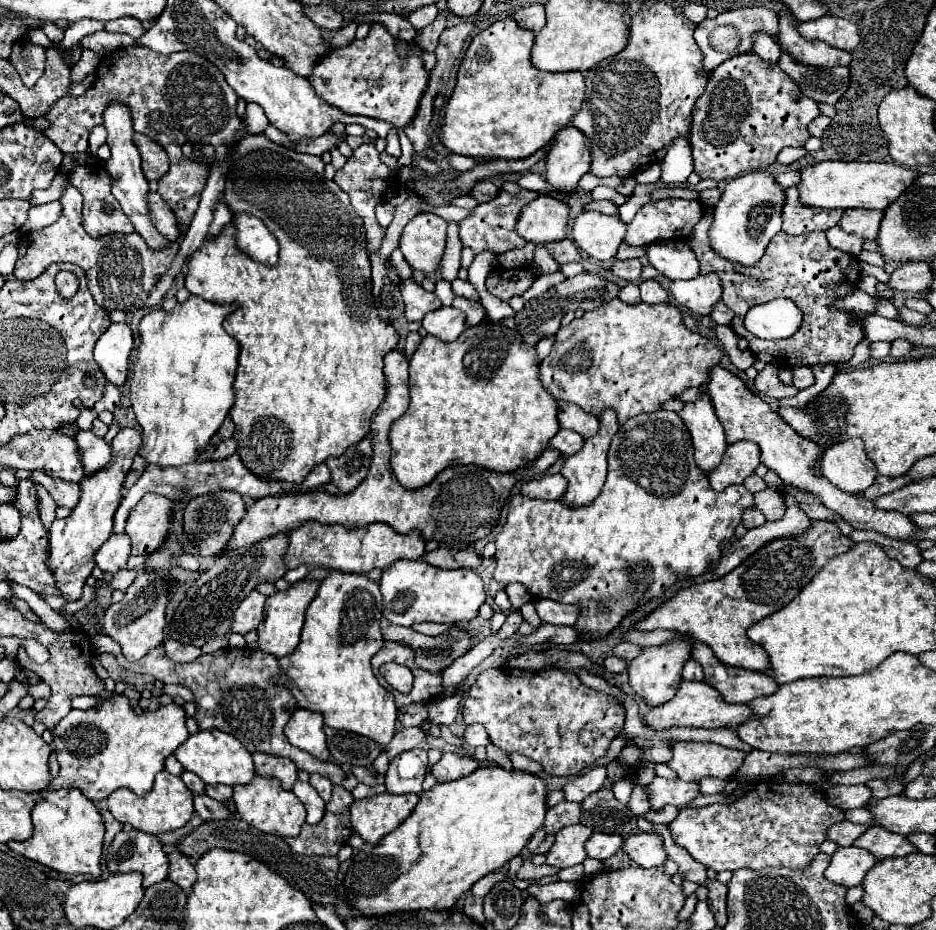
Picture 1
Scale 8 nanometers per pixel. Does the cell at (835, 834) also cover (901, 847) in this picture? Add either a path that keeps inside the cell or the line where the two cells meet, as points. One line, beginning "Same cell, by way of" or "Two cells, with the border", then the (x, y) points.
Two cells, with the border (854, 845), (855, 840), (859, 836), (861, 836), (861, 834), (864, 834), (870, 827)

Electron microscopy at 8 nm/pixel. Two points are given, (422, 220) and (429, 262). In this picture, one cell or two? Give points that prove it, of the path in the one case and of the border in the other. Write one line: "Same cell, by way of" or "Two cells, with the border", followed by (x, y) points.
Same cell, by way of (409, 240)

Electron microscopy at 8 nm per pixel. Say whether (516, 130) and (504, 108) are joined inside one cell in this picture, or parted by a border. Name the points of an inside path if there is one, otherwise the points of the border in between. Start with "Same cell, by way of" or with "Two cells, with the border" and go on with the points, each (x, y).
Same cell, by way of (522, 126)

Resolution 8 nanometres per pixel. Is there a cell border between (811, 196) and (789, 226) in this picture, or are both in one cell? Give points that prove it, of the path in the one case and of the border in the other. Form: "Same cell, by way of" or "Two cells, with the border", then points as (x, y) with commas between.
Two cells, with the border (798, 186), (799, 202), (801, 202), (803, 206), (808, 206), (812, 209), (839, 209), (843, 211)

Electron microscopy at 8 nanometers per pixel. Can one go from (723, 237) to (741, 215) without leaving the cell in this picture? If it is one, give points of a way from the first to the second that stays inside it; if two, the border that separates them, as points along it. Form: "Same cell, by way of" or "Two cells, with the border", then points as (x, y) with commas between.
Same cell, by way of (735, 227)

